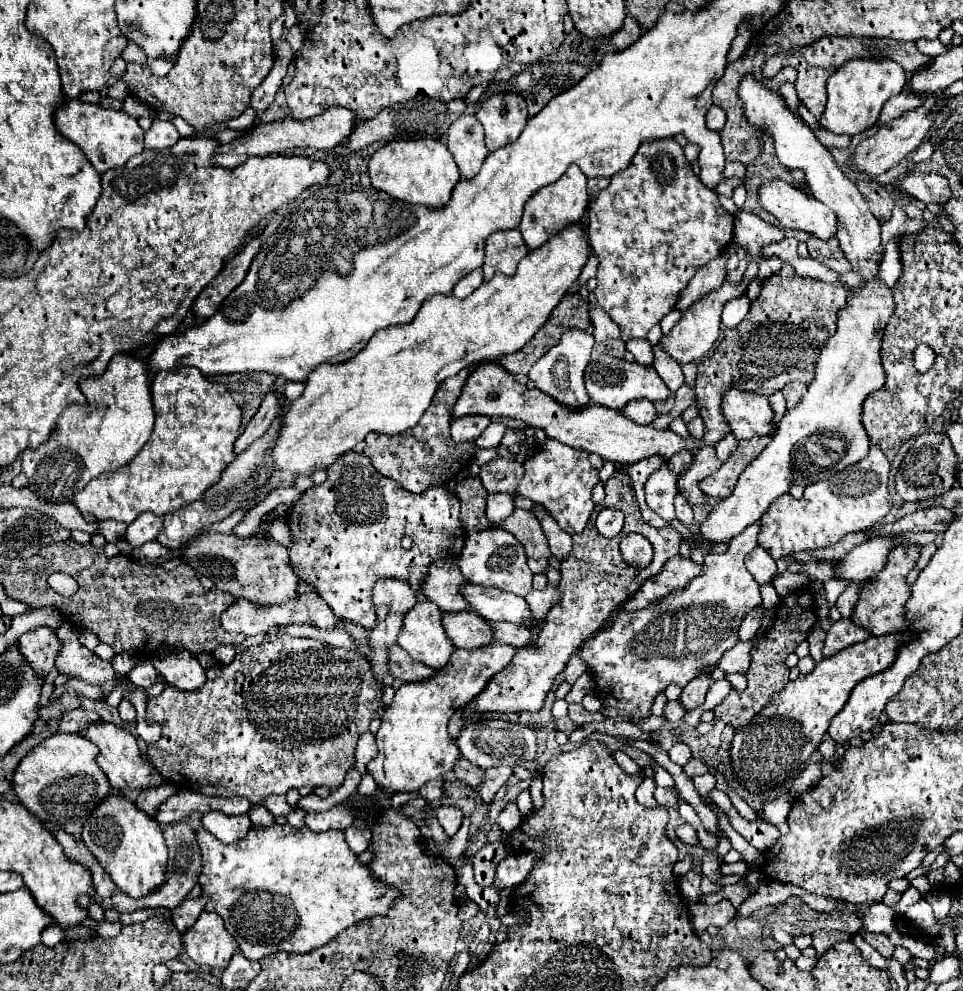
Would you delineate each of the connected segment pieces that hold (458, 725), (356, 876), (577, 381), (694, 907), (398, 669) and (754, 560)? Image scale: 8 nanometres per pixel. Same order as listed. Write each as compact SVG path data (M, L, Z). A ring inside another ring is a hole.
M460 708L460 710L456 710L456 714L448 722L448 734L450 734L452 742L456 742L460 730L462 730L462 724L464 724L464 718L462 718L462 708Z
M290 824L252 826L248 836L240 842L224 844L208 830L198 828L196 838L204 860L200 874L202 894L210 896L206 910L224 918L226 930L230 930L242 954L250 960L260 960L274 952L306 954L316 950L362 920L386 916L390 904L402 896L396 886L378 880L372 870L358 860L358 854L346 844L342 830L312 832L308 828L292 828Z
M566 330L560 338L560 342L548 350L546 356L542 356L528 372L528 378L536 384L538 390L554 398L556 402L562 402L562 406L568 406L572 410L588 406L590 398L584 388L584 368L590 362L590 352L594 346L594 338L586 334L584 330Z
M720 900L718 904L690 904L690 914L692 914L692 926L696 934L700 936L706 932L706 926L726 926L734 916L736 908L728 900Z
M398 644L390 646L388 650L388 666L390 666L390 674L404 682L418 682L436 674L436 670L422 666L420 662L414 662L414 658L410 658L406 650L402 650Z
M756 546L748 556L746 556L746 568L752 574L752 578L762 586L768 584L770 578L776 574L776 562L770 558L770 552L762 550Z

